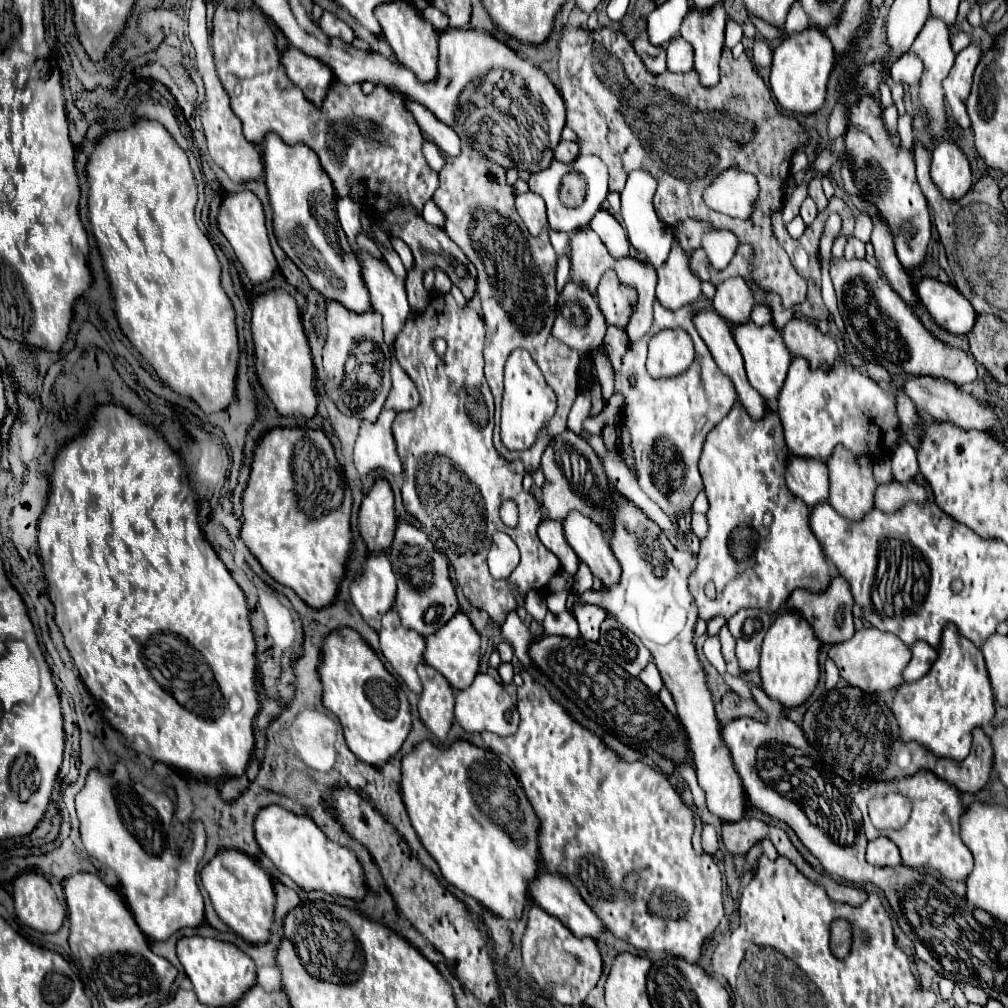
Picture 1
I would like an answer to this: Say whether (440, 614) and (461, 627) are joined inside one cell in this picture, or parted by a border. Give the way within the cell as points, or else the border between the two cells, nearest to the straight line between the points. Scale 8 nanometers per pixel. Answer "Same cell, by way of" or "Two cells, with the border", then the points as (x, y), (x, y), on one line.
Two cells, with the border (426, 639), (431, 635), (437, 634), (454, 617), (454, 614), (457, 614), (460, 611)

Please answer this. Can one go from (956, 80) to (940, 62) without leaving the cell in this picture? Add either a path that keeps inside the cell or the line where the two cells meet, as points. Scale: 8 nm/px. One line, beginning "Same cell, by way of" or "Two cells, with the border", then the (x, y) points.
Two cells, with the border (949, 114), (949, 110), (946, 106), (945, 101), (943, 81), (946, 79), (946, 76), (950, 73), (950, 70), (954, 65), (957, 53)

